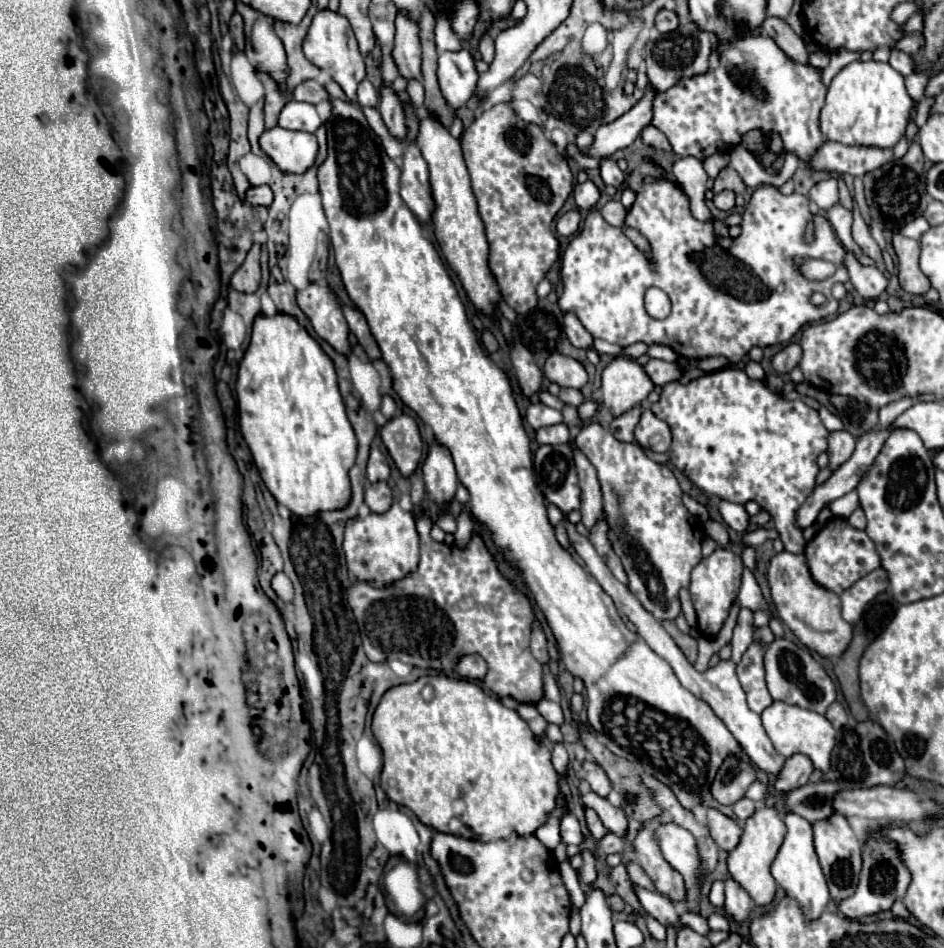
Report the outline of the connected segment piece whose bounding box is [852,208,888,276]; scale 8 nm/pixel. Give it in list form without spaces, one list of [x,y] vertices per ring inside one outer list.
[[[854,208],[854,222],[852,222],[852,236],[854,236],[854,240],[856,240],[856,244],[862,248],[862,252],[866,254],[866,256],[870,256],[870,258],[874,258],[876,260],[876,266],[888,276],[888,272],[884,270],[884,262],[882,262],[882,252],[880,252],[880,248],[878,248],[878,244],[876,244],[876,240],[872,238],[872,234],[870,234],[870,230],[868,230],[868,226],[866,226],[866,222],[862,220],[862,216],[860,216],[860,212],[858,212],[858,208]]]

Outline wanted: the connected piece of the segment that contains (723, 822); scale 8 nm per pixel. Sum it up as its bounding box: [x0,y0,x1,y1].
[708,808,742,852]

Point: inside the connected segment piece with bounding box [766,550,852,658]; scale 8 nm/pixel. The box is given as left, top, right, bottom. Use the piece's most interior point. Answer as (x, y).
(814, 614)

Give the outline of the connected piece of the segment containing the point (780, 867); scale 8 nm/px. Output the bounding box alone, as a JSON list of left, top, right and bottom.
[772,812,830,920]

